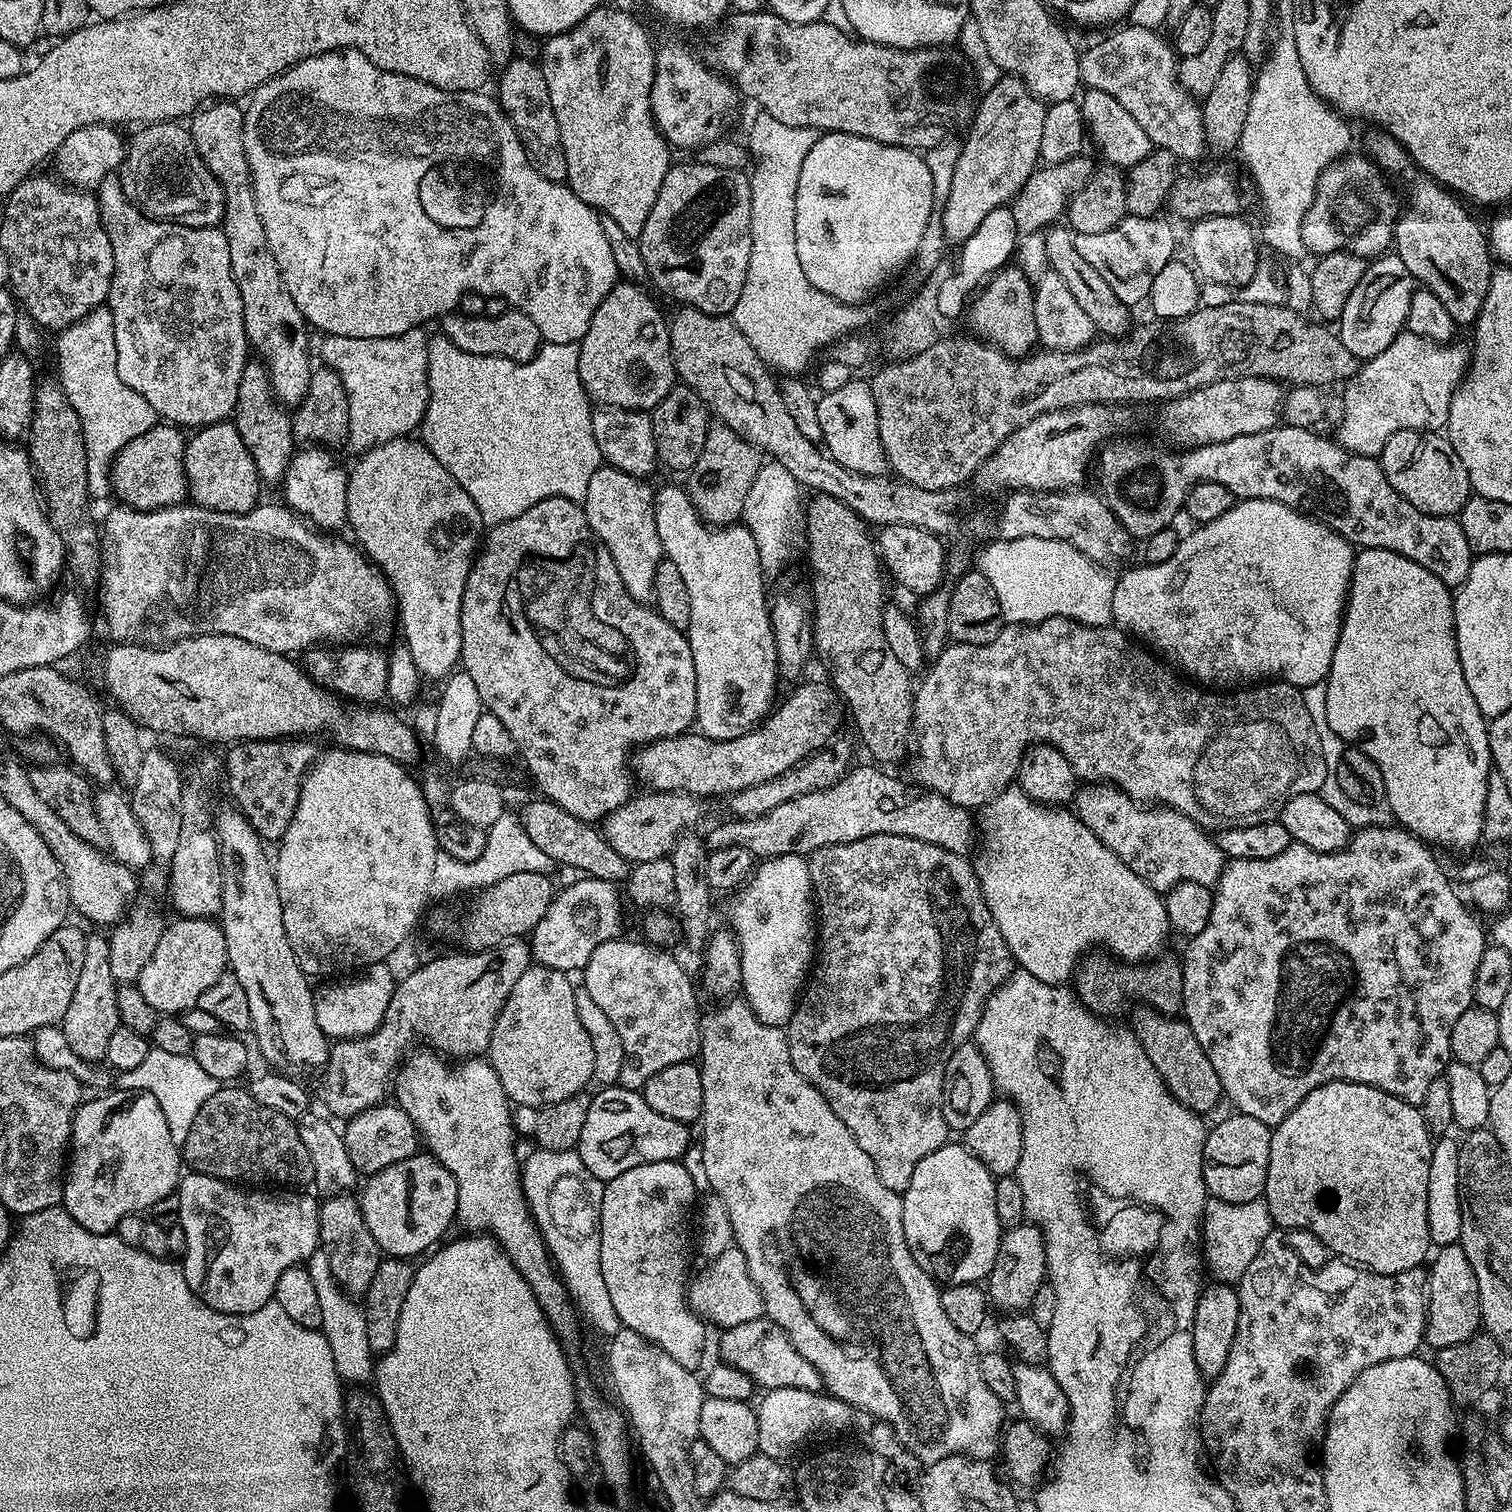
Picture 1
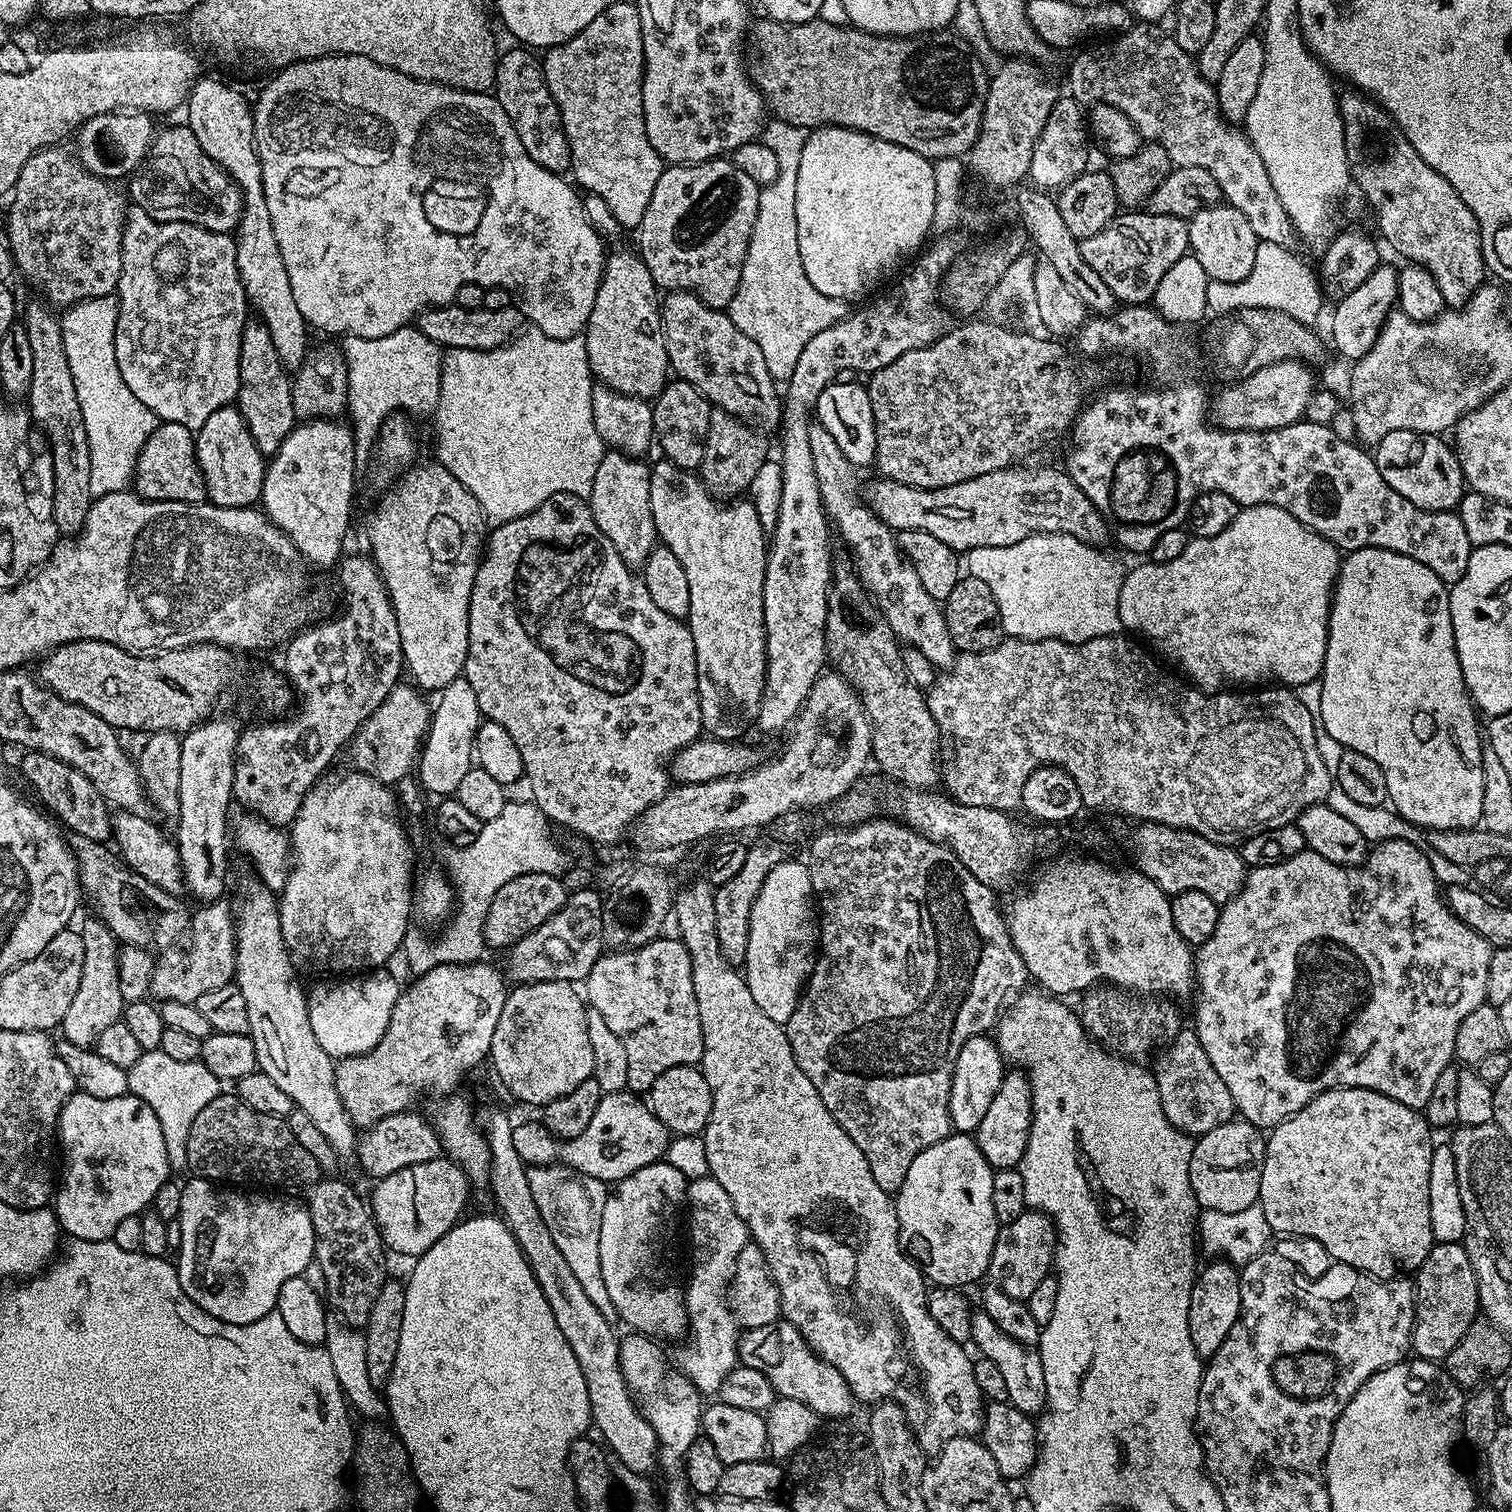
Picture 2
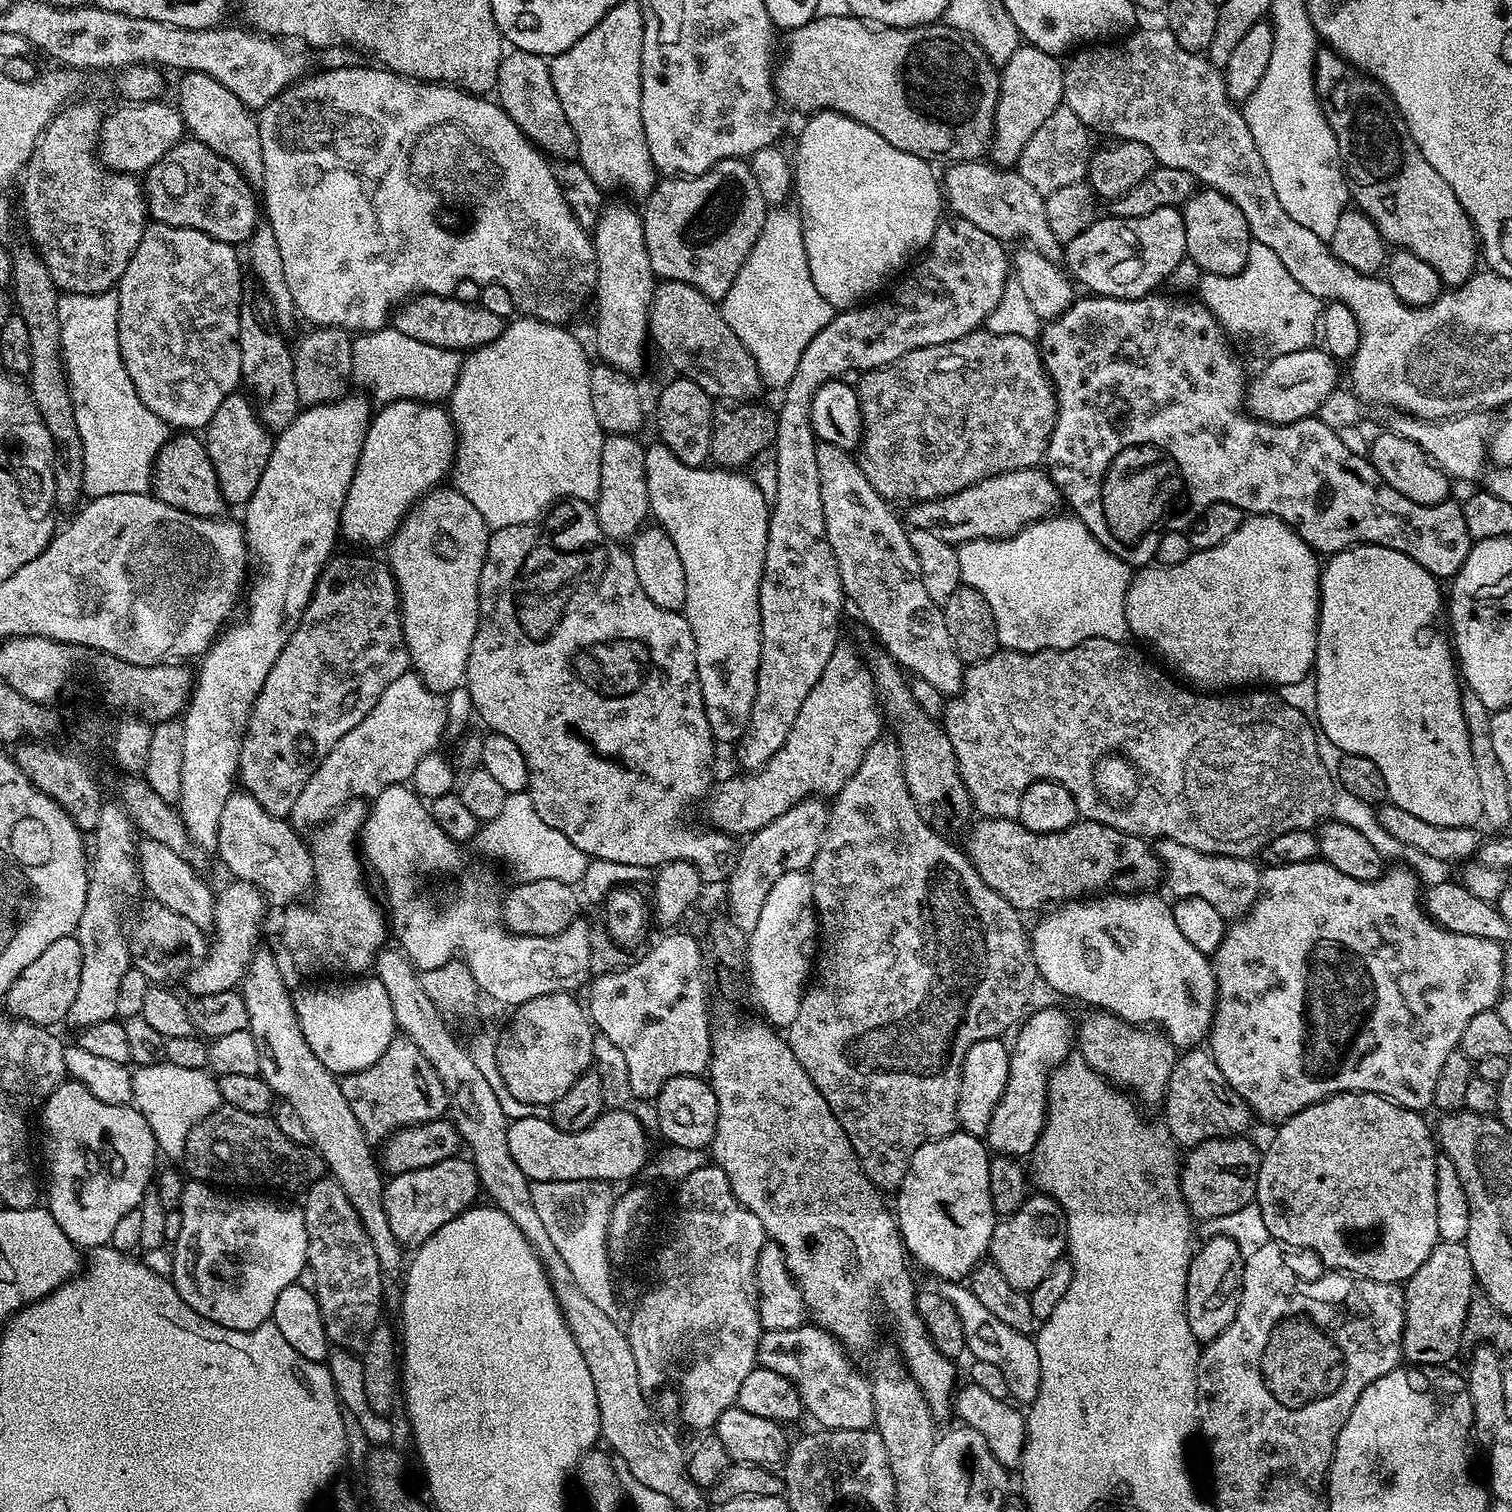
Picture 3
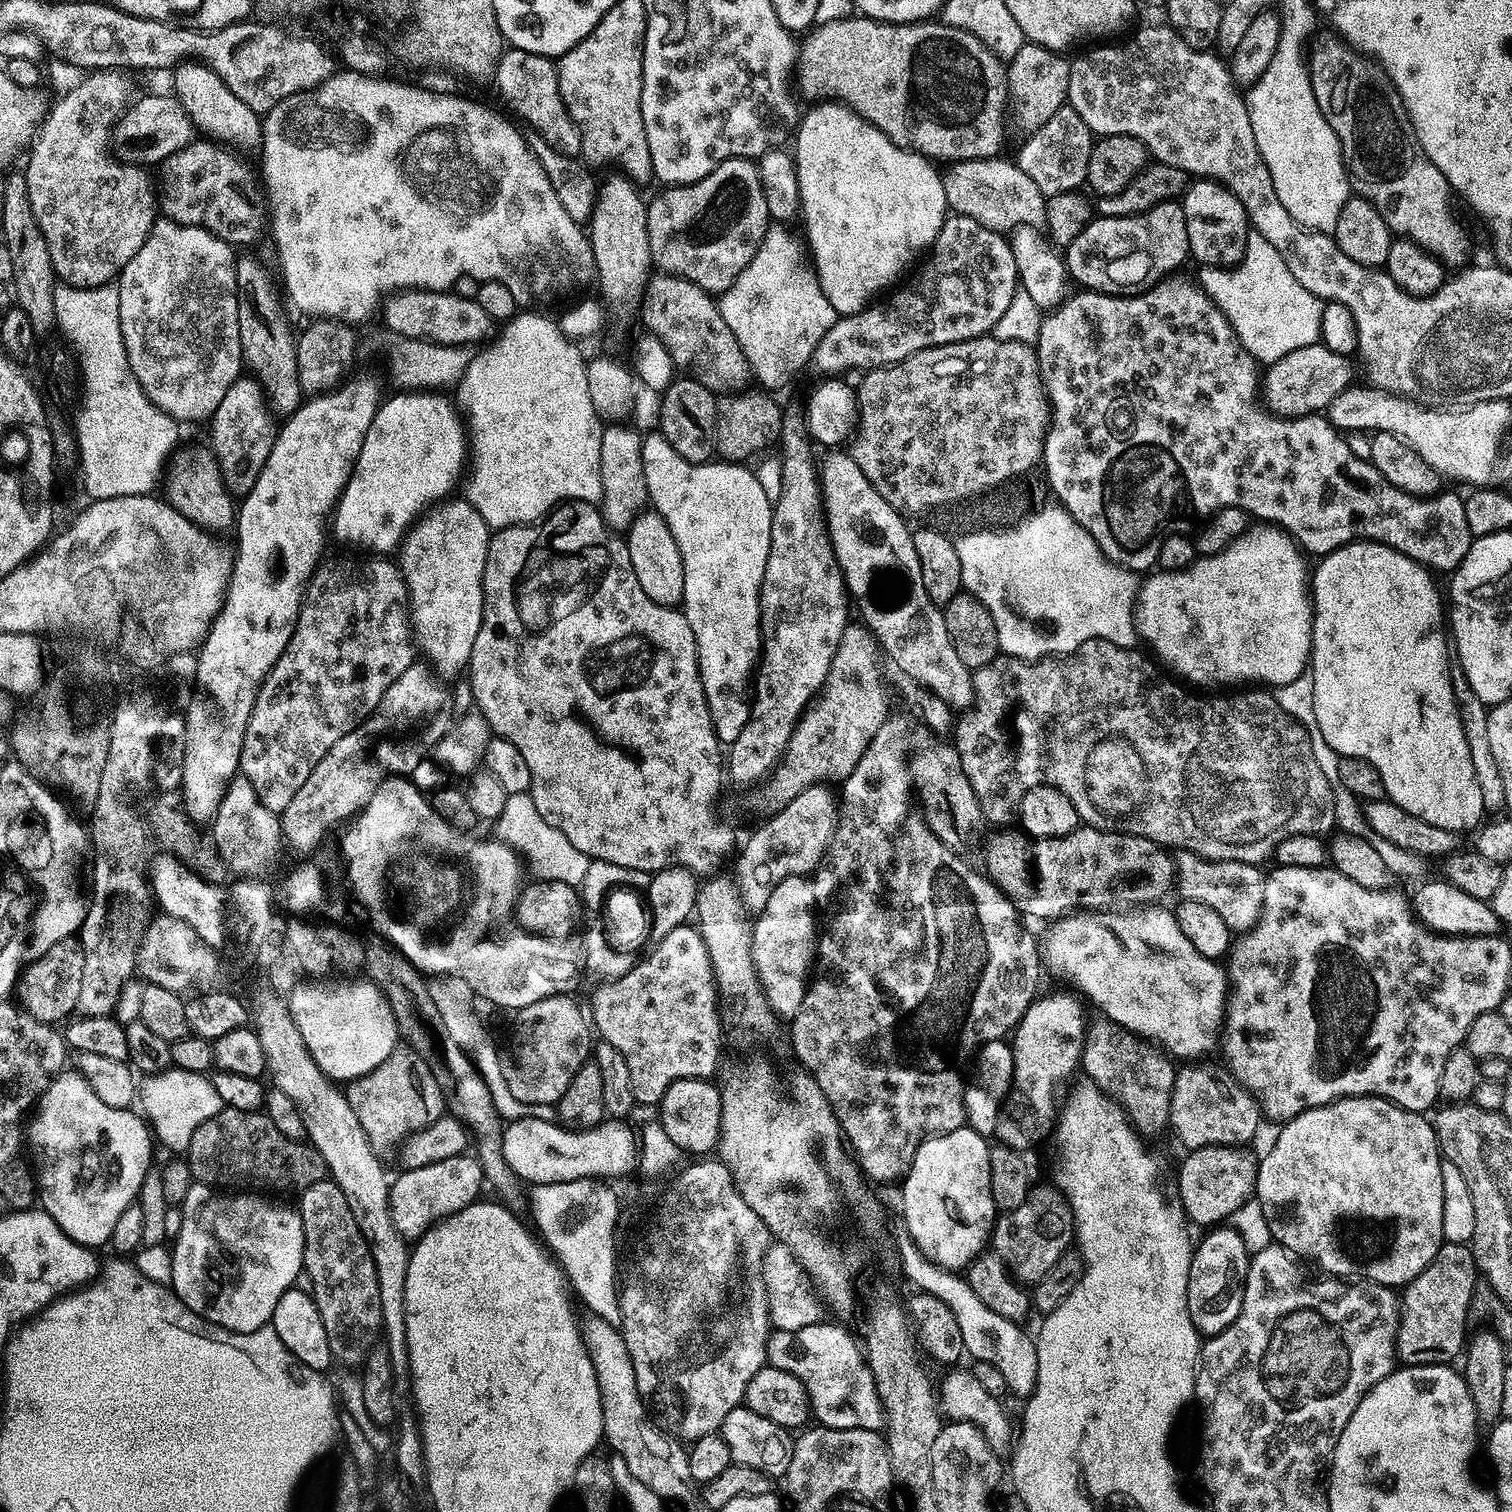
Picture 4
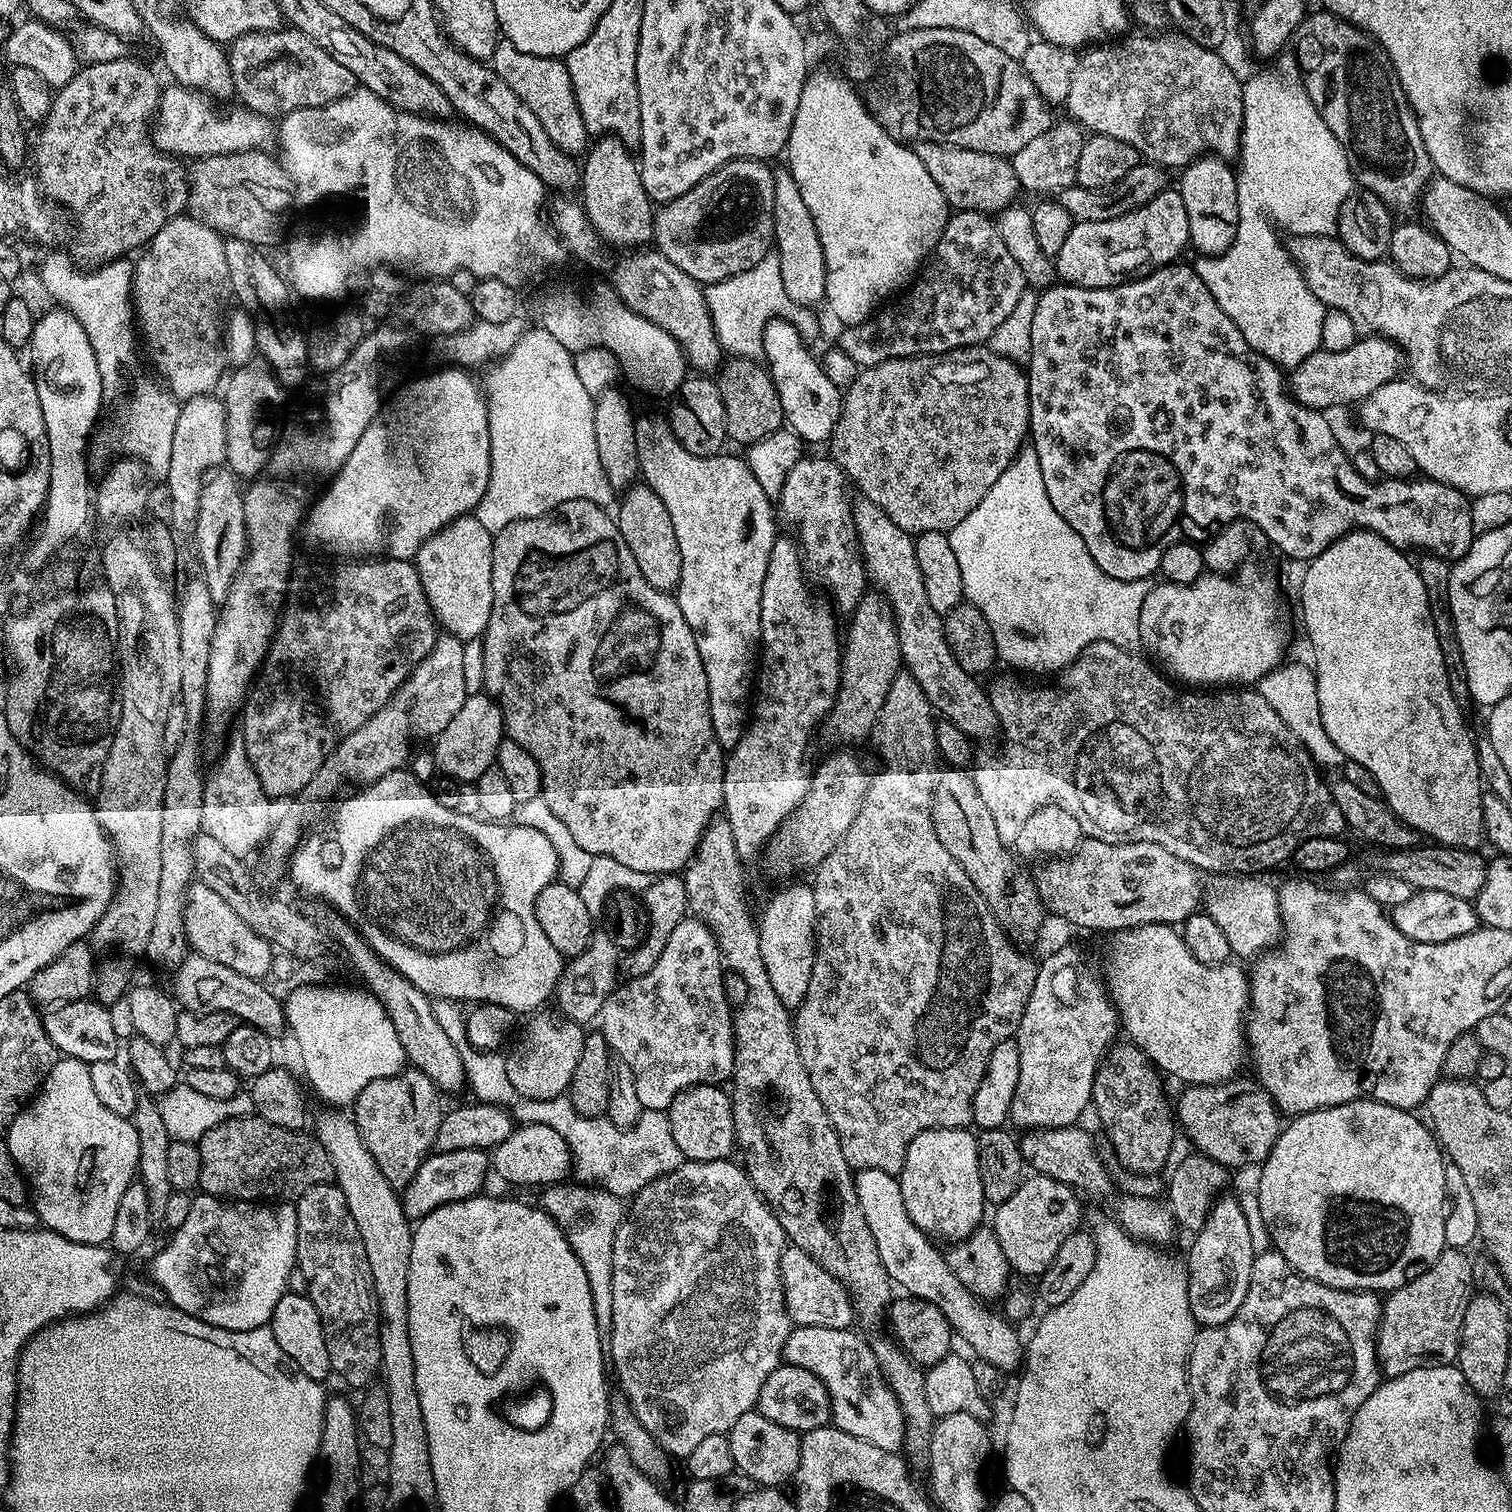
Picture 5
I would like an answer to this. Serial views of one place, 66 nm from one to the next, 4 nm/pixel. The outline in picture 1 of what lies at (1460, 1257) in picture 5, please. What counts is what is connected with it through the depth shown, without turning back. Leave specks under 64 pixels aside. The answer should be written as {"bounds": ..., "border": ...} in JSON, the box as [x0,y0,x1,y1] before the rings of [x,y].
{"bounds":[1424,1242,1482,1350],"border":[[[1457,1242],[1437,1247],[1435,1252],[1431,1257],[1432,1265],[1430,1260],[1426,1268],[1428,1317],[1424,1320],[1424,1344],[1432,1347],[1432,1350],[1439,1350],[1458,1342],[1466,1342],[1477,1335],[1481,1331],[1482,1321],[1478,1282],[1474,1266],[1470,1266],[1470,1258],[1466,1258],[1466,1250],[1462,1250]]]}

